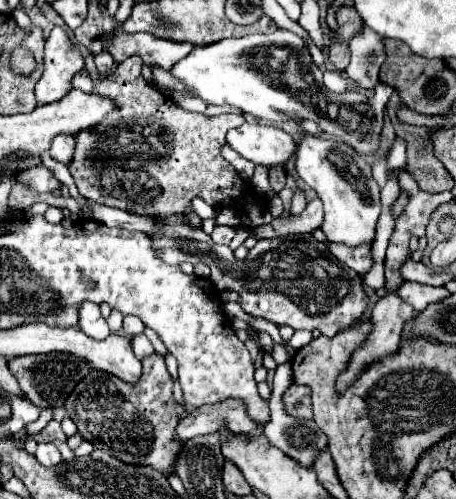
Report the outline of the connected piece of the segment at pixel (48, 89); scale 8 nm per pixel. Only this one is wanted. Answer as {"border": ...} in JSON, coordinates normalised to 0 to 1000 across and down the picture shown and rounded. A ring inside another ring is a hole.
{"border":[[[121,52],[99,80],[94,152],[77,168],[81,208],[112,208],[134,200],[156,180],[156,156],[182,136],[182,112],[147,64]]]}

